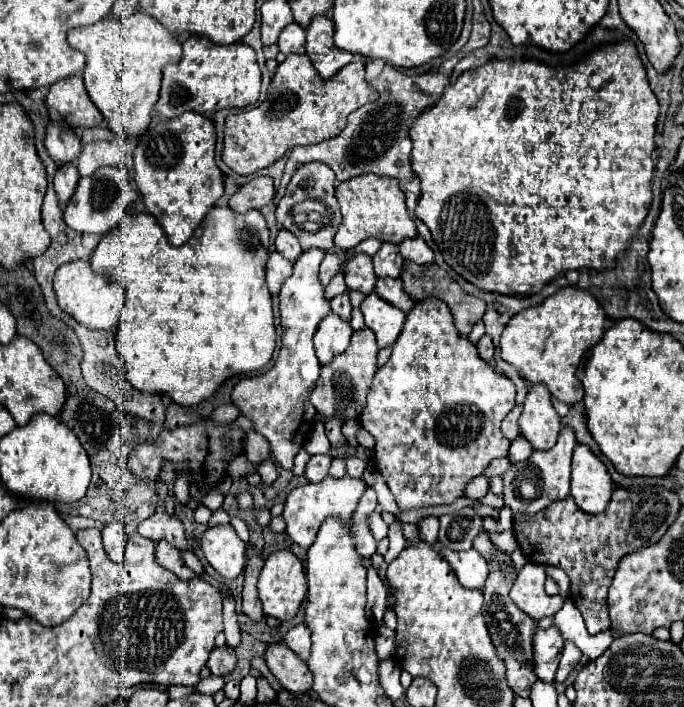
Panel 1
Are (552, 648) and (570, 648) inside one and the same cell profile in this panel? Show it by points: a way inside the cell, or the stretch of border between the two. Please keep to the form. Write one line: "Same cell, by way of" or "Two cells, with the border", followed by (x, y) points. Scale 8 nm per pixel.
Two cells, with the border (555, 682), (556, 672), (558, 671), (559, 661), (562, 655), (562, 650), (565, 641)

